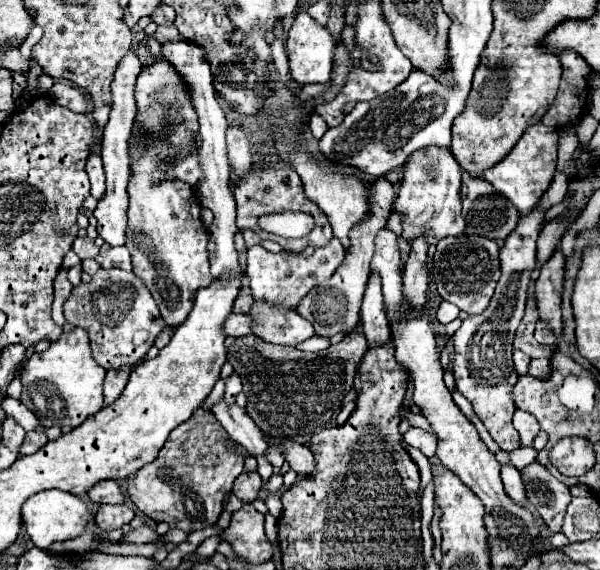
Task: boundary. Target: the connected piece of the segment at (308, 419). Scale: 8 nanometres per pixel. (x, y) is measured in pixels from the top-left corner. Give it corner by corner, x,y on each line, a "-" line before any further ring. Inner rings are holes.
360,328
350,332
342,342
316,354
270,344
250,334
234,340
228,348
228,362
242,378
248,396
246,412
258,428
270,436
306,442
326,428
334,412
342,408
366,350
366,338

